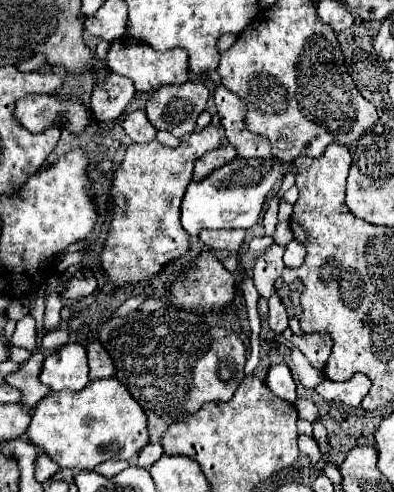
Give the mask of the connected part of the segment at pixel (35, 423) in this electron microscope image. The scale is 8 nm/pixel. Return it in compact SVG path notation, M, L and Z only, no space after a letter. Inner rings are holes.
M116 377L88 383L80 393L60 391L38 401L26 431L30 443L40 447L60 469L94 469L104 461L132 459L146 443L146 415Z

